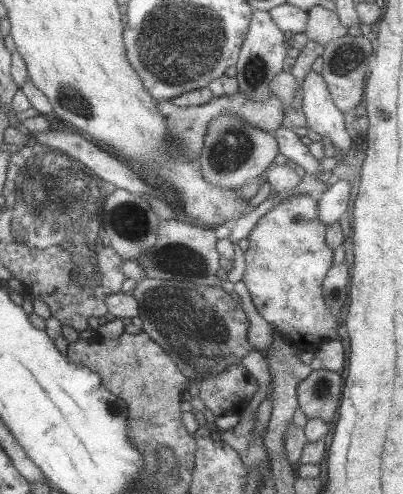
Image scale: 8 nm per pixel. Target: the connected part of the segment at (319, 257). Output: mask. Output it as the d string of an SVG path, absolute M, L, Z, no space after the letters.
M312 194L290 197L275 205L273 210L256 222L248 236L250 244L245 252L246 271L240 276L259 314L275 329L289 335L300 350L315 350L325 341L340 339L337 333L340 318L331 314L322 291L322 282L327 271L334 265L334 251L326 242L327 226L318 217L317 198L318 196Z

